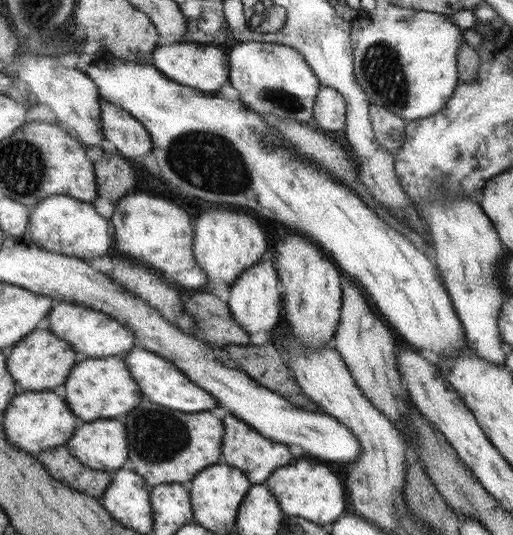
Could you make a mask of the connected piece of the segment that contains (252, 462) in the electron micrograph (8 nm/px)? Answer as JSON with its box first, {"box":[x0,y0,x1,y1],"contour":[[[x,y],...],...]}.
{"box":[222,414,293,484],"contour":[[[231,414],[226,415],[222,420],[224,423],[222,461],[235,468],[240,468],[248,475],[252,484],[264,484],[273,471],[287,466],[293,460],[293,454],[289,452],[288,445],[261,436],[261,433],[256,429],[249,428],[248,424]]]}

